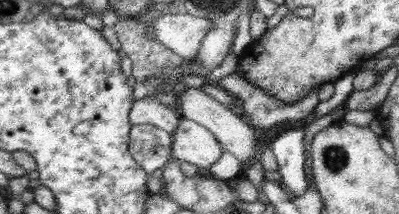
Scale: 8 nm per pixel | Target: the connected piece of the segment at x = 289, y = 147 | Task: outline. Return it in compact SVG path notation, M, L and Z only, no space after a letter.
M304 129L283 131L272 143L277 161L277 171L281 175L281 185L291 196L301 198L309 188L305 174Z

